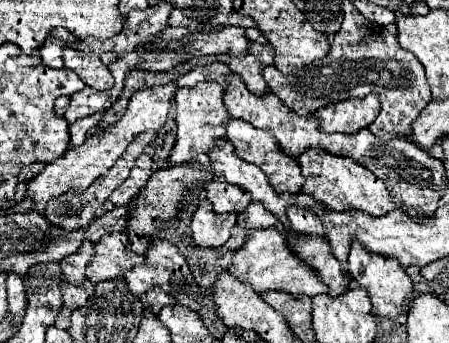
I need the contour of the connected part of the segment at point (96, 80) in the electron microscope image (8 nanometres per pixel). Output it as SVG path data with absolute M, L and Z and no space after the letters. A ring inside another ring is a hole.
M64 48L64 64L68 70L74 70L84 84L96 90L110 90L114 86L114 78L102 60L92 52L80 52L72 48Z

